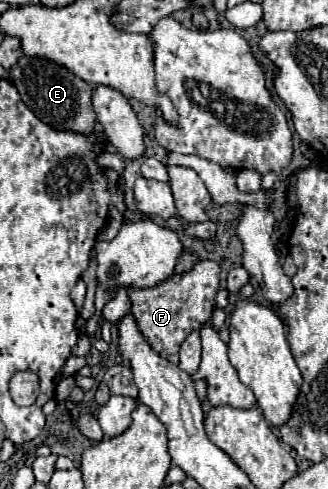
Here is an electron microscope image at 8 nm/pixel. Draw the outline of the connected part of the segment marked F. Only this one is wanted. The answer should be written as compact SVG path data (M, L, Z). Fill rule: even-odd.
M201 260L201 264L193 264L189 272L173 274L153 288L127 288L131 312L139 324L139 330L151 348L171 364L179 364L179 348L183 340L211 318L215 310L219 272L221 270L217 268L217 262Z

